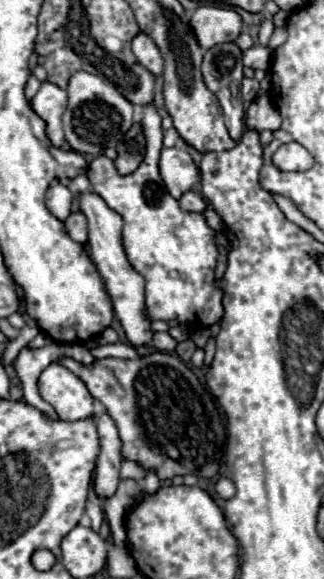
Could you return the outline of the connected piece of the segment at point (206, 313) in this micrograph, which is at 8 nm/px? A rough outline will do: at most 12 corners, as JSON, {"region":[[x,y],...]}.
{"region":[[162,126],[146,156],[120,176],[102,154],[92,190],[124,220],[150,320],[222,318],[216,232],[158,172]]}

